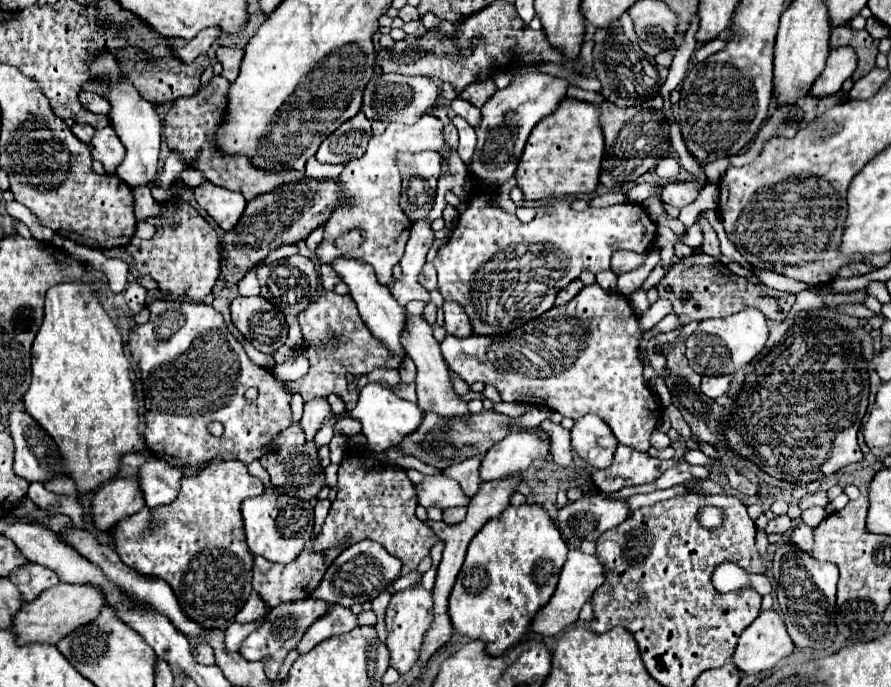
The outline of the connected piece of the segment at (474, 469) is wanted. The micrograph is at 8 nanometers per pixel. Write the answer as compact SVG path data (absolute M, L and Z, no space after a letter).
M473 455L473 457L467 457L463 459L461 463L453 465L453 467L447 467L443 469L441 473L447 475L447 477L453 477L461 483L463 491L467 491L469 497L473 497L481 485L481 479L479 479L479 467L481 467L481 459L483 455Z

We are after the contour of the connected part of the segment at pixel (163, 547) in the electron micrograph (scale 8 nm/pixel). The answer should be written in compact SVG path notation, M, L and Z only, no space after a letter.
M235 459L209 463L195 475L183 475L181 491L173 503L155 507L153 511L149 507L143 507L139 513L117 523L117 527L113 529L115 551L121 561L137 573L165 579L175 591L179 605L191 619L195 619L203 627L219 627L225 631L251 595L253 555L247 551L247 543L243 539L241 503L247 497L255 497L261 493L263 483L257 477L249 475L245 463Z

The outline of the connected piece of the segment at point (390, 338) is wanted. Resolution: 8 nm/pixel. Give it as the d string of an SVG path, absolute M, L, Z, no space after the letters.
M339 259L339 261L333 263L333 269L349 285L351 297L357 303L359 315L365 321L365 325L369 327L369 331L373 333L373 337L377 337L395 357L403 357L405 355L405 347L401 345L401 337L403 337L403 331L407 327L407 315L405 315L405 309L391 295L389 287L381 285L375 279L375 273L371 271L371 267L367 267L367 263L357 261L357 259Z

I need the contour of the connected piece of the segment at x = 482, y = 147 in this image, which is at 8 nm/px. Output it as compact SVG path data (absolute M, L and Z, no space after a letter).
M527 71L527 73L517 73L509 83L509 87L499 89L481 107L483 123L475 129L477 151L473 159L473 175L479 175L479 179L487 179L491 187L499 187L509 177L513 177L533 127L559 107L559 103L567 95L567 85L569 81L563 77L555 77L543 71Z

